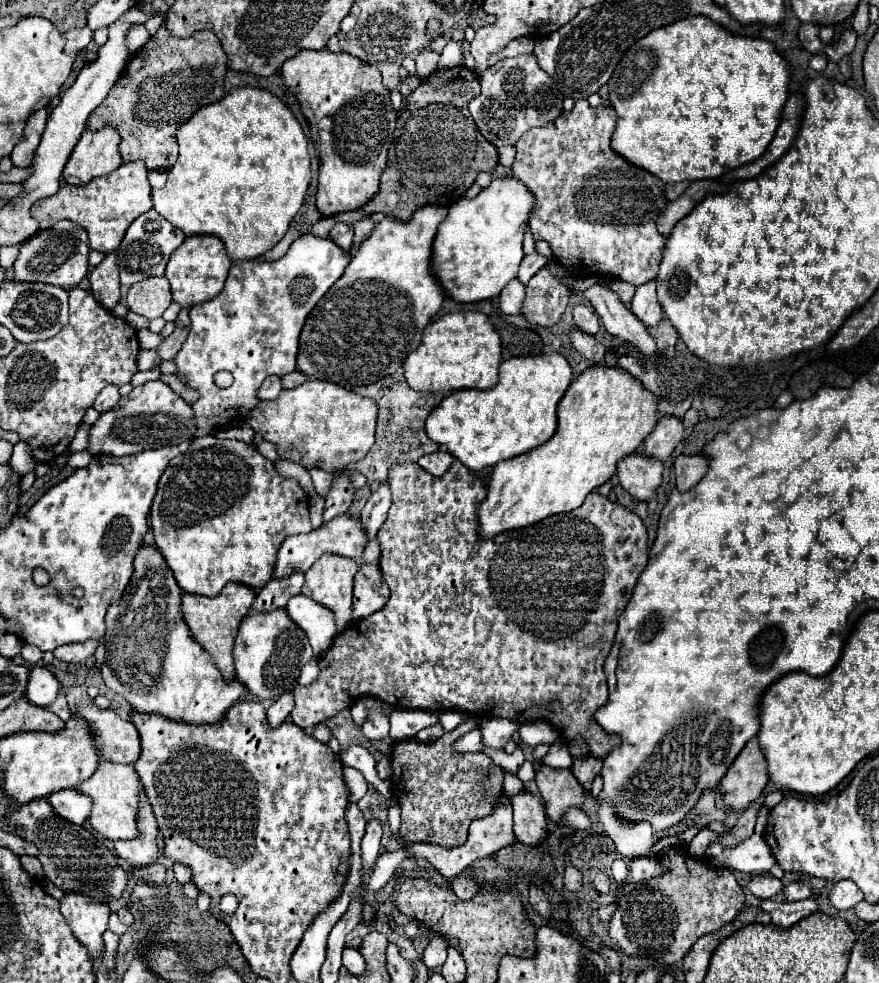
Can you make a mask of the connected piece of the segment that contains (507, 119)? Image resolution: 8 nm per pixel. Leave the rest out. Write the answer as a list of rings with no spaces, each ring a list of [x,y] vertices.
[[[521,54],[501,60],[493,68],[481,72],[479,82],[481,94],[471,100],[469,112],[479,132],[497,148],[515,144],[527,130],[545,126],[561,114],[563,96],[559,94],[551,76],[539,68],[533,54]]]

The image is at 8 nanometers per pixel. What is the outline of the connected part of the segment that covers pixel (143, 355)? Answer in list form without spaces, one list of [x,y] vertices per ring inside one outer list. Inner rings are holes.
[[[157,348],[153,350],[141,350],[139,352],[139,360],[137,360],[137,366],[139,370],[149,370],[149,368],[155,368],[155,366],[161,366],[161,358],[157,354]]]

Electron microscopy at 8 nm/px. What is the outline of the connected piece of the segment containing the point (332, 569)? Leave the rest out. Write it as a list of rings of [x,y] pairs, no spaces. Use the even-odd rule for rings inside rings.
[[[337,554],[321,556],[305,574],[303,592],[305,596],[325,604],[337,618],[337,628],[343,632],[351,622],[353,610],[353,576],[357,572],[357,562]]]

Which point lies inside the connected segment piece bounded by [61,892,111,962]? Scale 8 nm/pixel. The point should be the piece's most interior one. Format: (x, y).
(87, 919)

